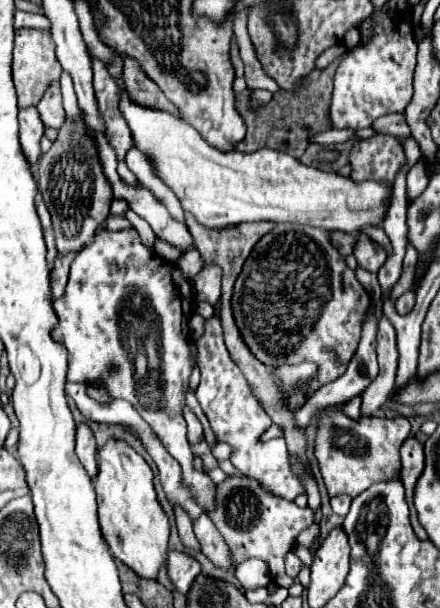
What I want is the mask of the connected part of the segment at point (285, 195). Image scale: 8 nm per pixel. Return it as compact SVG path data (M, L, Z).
M113 51L113 59L105 63L109 69L109 75L117 79L117 85L121 89L119 93L119 109L125 117L133 141L137 149L145 155L145 159L151 163L155 175L179 197L183 211L191 213L201 225L207 229L219 229L229 223L243 223L243 221L275 221L275 223L301 223L311 227L321 227L327 231L343 231L343 233L361 233L369 225L381 225L389 205L391 205L391 183L389 181L353 181L349 177L341 177L333 171L323 171L317 167L303 165L301 161L293 159L291 155L275 149L259 149L255 153L239 153L229 151L223 153L215 147L211 147L189 123L183 119L161 111L161 109L149 109L145 105L137 105L129 93L125 93L125 87L121 83L123 73L123 57Z

